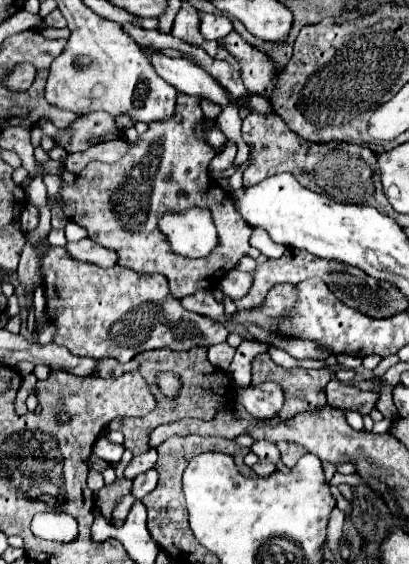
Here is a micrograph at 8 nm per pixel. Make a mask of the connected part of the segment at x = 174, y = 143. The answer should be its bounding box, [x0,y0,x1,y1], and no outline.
[54,94,260,298]

